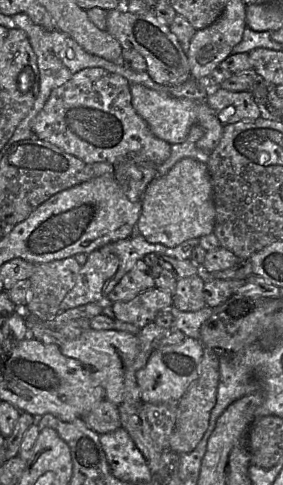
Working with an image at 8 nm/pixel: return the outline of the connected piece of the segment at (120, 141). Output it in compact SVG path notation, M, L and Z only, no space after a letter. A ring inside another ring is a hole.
M86 68L55 88L31 122L33 136L86 163L116 165L123 161L153 164L155 169L170 156L171 145L151 132L134 110L129 82L103 68Z

